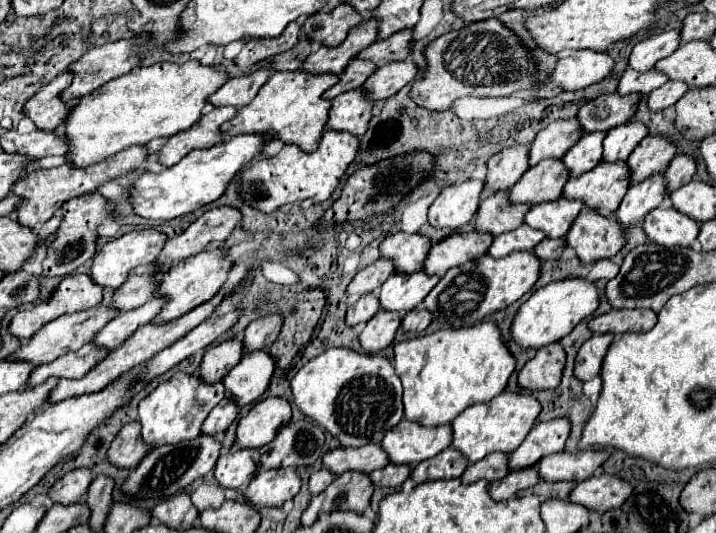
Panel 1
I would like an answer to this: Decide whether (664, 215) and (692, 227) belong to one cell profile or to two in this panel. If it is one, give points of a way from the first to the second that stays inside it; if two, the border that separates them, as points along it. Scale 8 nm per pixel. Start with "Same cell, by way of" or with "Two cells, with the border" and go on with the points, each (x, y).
Same cell, by way of (681, 229)

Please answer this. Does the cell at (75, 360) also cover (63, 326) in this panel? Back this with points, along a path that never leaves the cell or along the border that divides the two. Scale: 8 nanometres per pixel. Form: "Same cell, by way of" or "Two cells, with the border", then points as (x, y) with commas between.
Two cells, with the border (35, 366), (51, 363), (54, 359), (58, 359), (58, 357), (65, 355), (67, 352), (78, 351), (84, 345), (94, 341)

